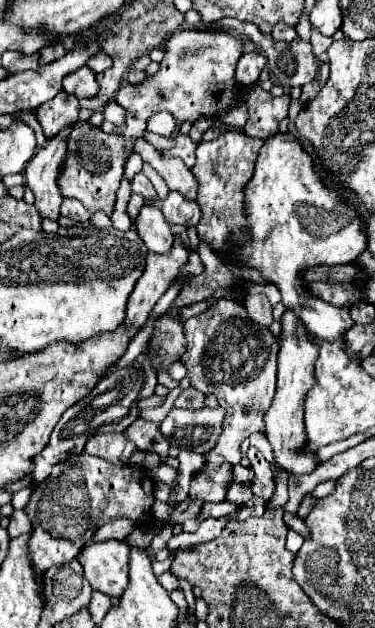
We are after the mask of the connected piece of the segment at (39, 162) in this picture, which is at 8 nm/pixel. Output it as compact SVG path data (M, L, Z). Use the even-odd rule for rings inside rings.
M75 124L63 128L25 166L25 174L23 174L25 184L35 194L35 206L43 218L51 218L51 220L59 218L59 206L61 206L63 196L61 196L61 188L57 184L57 178L59 178L61 170L65 168L67 140L69 140L73 126Z

